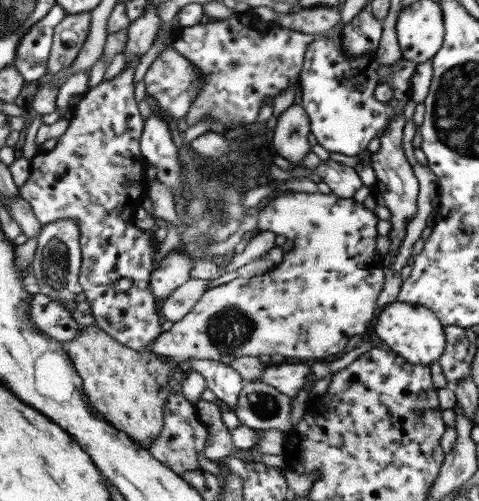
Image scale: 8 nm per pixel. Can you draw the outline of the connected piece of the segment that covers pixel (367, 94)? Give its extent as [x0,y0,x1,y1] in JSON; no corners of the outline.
[300,34,418,156]

